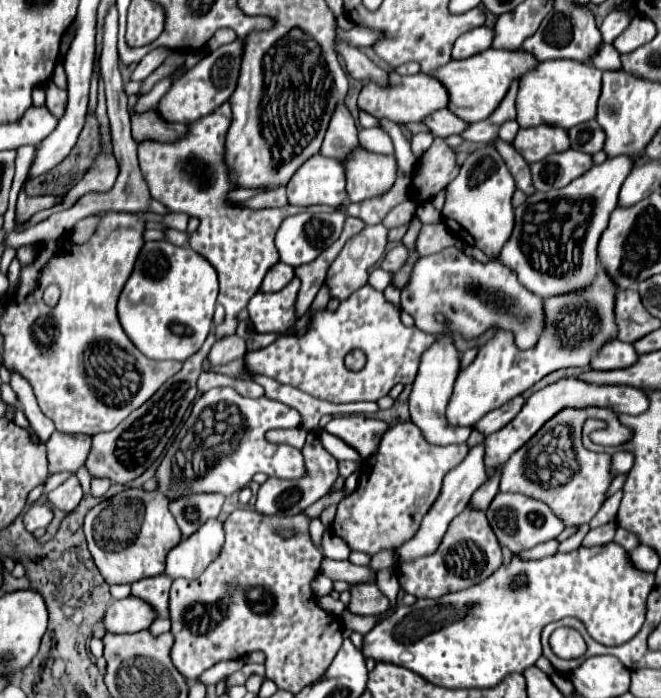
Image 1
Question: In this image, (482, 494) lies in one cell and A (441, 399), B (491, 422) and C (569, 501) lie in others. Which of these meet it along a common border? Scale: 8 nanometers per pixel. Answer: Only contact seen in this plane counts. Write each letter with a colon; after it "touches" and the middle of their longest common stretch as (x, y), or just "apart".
A: apart
B: apart
C: touches (499, 479)

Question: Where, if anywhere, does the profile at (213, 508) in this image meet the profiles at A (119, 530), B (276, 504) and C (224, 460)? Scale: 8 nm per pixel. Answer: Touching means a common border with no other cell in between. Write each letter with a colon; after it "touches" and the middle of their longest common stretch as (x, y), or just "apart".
A: touches (175, 520)
B: apart
C: touches (198, 493)

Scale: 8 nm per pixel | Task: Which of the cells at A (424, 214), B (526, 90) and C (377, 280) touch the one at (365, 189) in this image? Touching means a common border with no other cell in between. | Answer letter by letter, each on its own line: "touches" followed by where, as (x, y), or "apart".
A: apart
B: apart
C: apart

